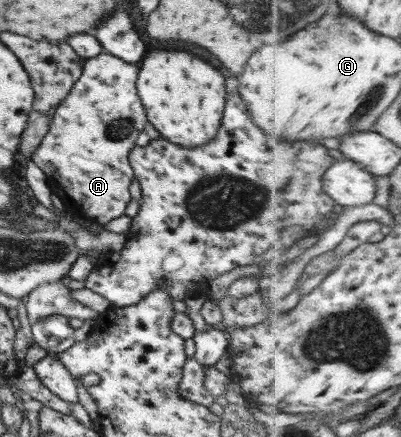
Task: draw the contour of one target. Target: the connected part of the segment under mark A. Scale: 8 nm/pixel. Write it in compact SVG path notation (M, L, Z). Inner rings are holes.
M101 52L86 59L79 79L73 84L67 97L55 109L49 129L32 153L30 160L46 175L46 183L52 193L58 195L63 202L64 212L71 218L91 219L95 224L106 224L111 219L125 215L125 208L131 201L129 184L134 177L129 156L136 146L136 139L145 129L146 111L137 95L137 64L129 63Z

